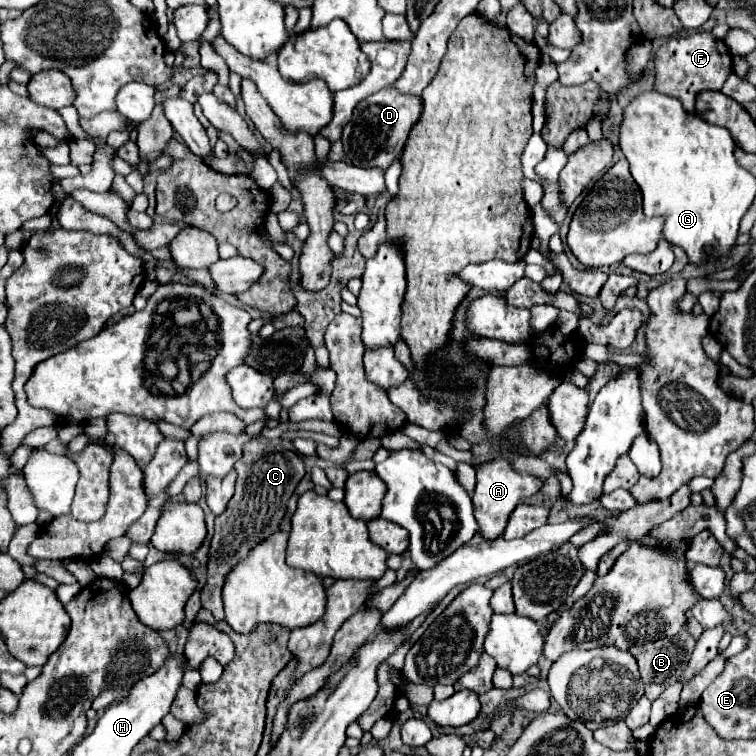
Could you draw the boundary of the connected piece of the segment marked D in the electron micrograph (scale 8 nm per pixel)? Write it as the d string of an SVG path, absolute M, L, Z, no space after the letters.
M386 88L372 94L372 98L364 98L364 102L356 106L342 134L342 144L348 160L356 166L372 166L386 170L392 164L392 160L396 160L402 154L408 132L418 122L420 114L422 100L416 96L404 96L394 88Z

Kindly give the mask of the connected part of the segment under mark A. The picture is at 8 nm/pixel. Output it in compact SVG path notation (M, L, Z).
M498 456L490 462L482 462L476 468L476 476L478 476L478 484L476 484L476 490L472 494L474 518L480 526L480 534L486 540L494 540L496 536L500 536L506 528L506 522L508 522L512 510L518 506L518 502L522 502L524 498L534 496L544 486L542 478L516 472L512 462L508 458L502 458L502 456Z

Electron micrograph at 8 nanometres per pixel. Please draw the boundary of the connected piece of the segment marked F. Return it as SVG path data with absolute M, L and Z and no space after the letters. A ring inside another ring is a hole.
M698 32L690 36L670 38L656 52L656 90L674 96L682 102L686 112L694 112L696 94L702 90L720 90L726 78L732 74L732 54L726 44L714 38L710 32ZM726 54L726 66L724 66Z

